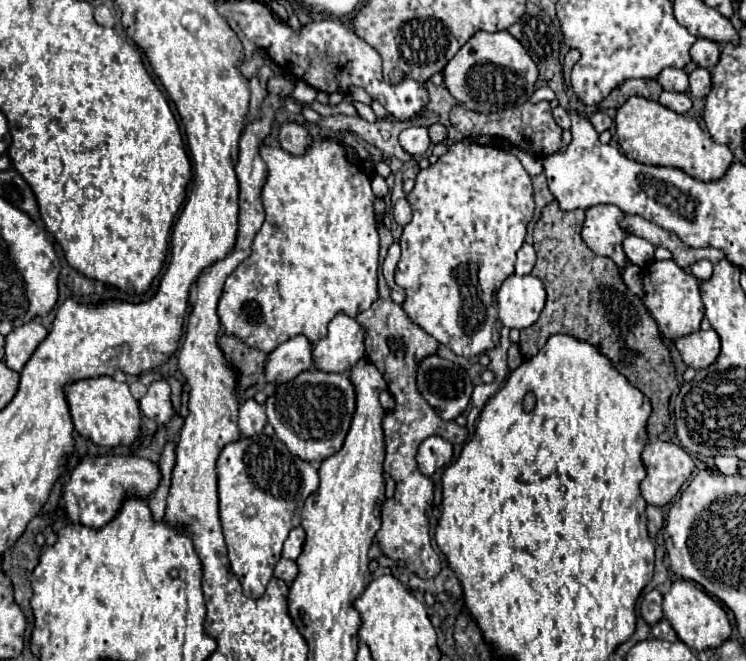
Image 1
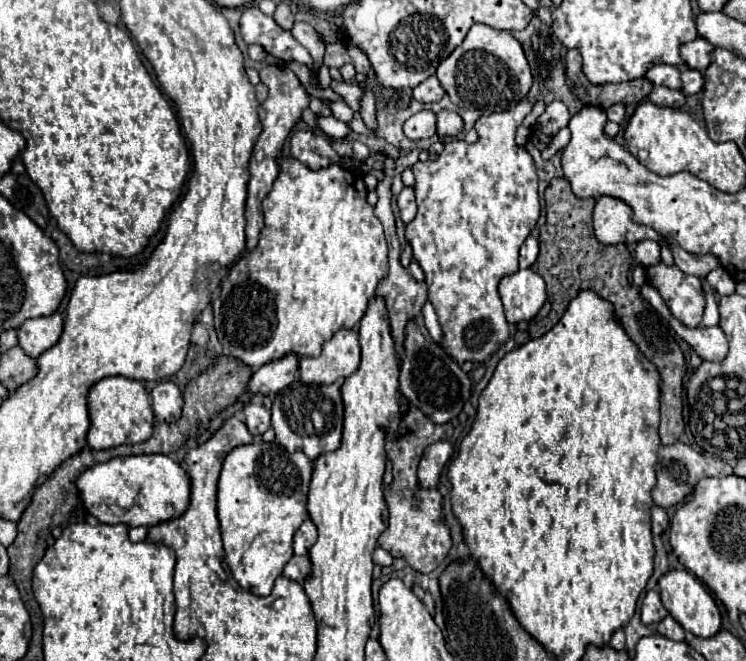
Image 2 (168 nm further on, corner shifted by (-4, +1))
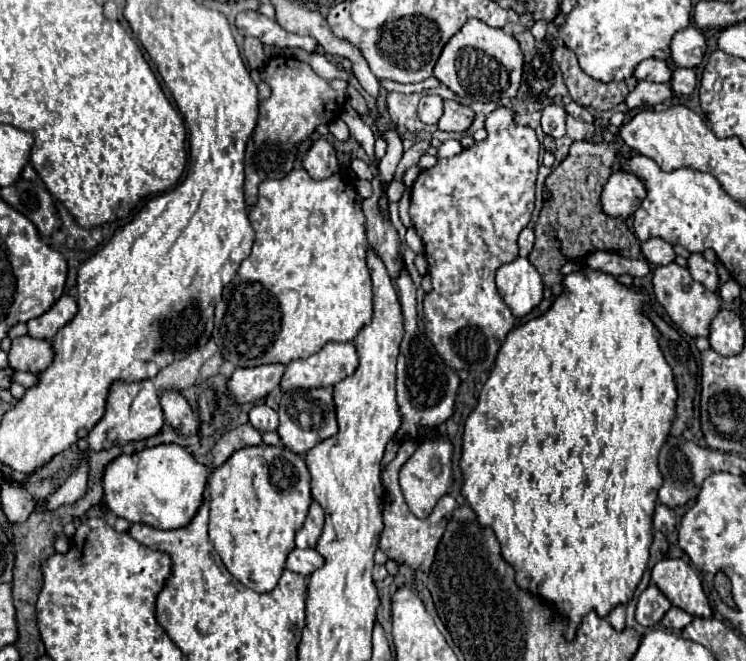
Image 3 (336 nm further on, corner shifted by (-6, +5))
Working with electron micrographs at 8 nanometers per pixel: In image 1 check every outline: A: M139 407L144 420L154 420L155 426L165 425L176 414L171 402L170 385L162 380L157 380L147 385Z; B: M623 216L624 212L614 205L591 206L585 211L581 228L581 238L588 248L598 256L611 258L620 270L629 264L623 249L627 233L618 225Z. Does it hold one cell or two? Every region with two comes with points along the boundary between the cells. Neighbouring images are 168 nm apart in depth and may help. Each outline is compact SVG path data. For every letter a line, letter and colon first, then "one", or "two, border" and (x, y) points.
A: one
B: one

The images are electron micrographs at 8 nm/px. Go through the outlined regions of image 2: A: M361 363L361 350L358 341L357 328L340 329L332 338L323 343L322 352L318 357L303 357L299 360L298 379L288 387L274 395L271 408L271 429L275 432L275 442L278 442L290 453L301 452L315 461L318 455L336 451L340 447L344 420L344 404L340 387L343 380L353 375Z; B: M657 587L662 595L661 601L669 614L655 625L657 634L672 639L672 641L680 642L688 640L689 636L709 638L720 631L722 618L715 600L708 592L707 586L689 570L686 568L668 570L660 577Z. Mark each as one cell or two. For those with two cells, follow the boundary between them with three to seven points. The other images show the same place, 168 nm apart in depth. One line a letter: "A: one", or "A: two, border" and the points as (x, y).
A: two, border (298, 380), (304, 383), (329, 384), (336, 381), (339, 383)
B: two, border (669, 613), (680, 625), (688, 636)

